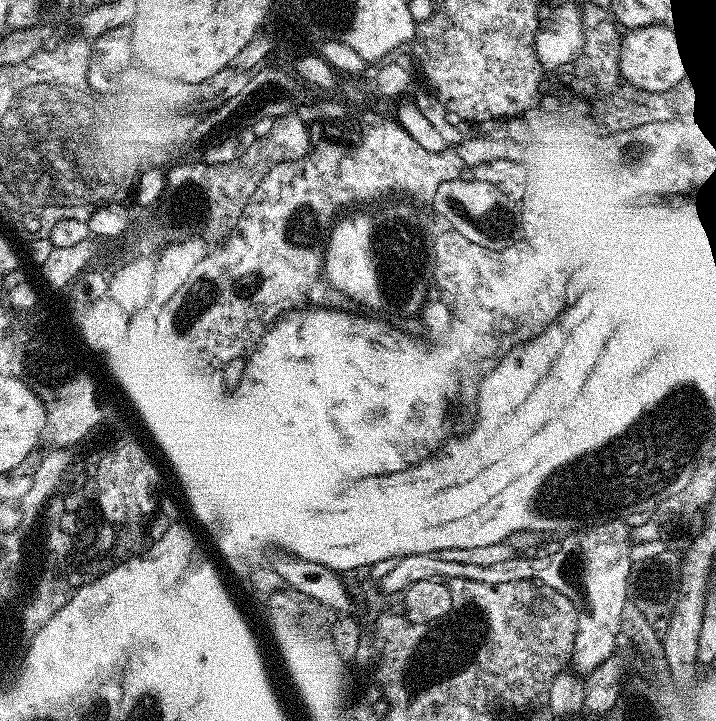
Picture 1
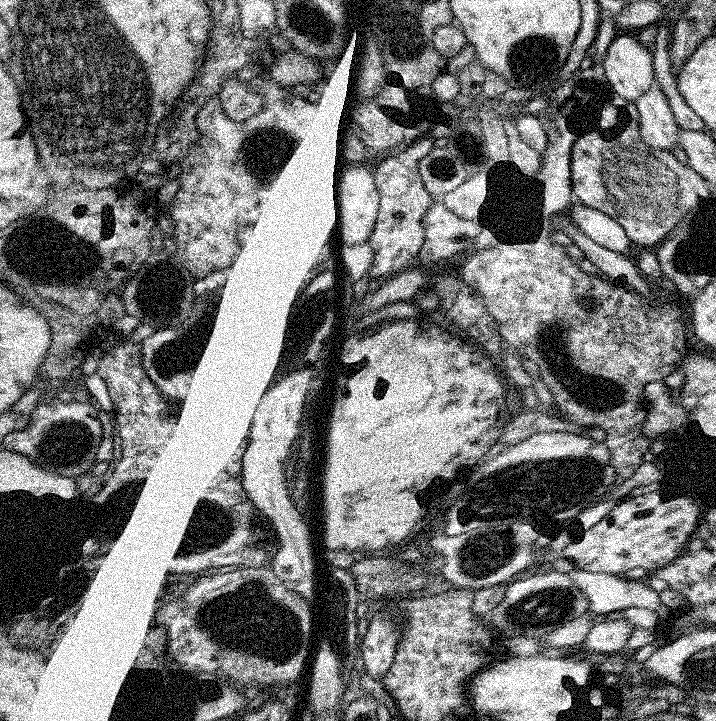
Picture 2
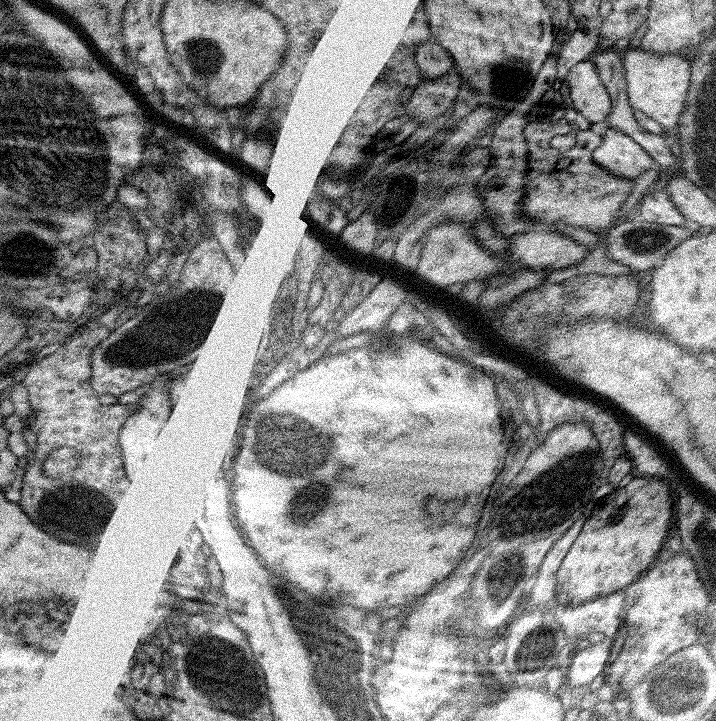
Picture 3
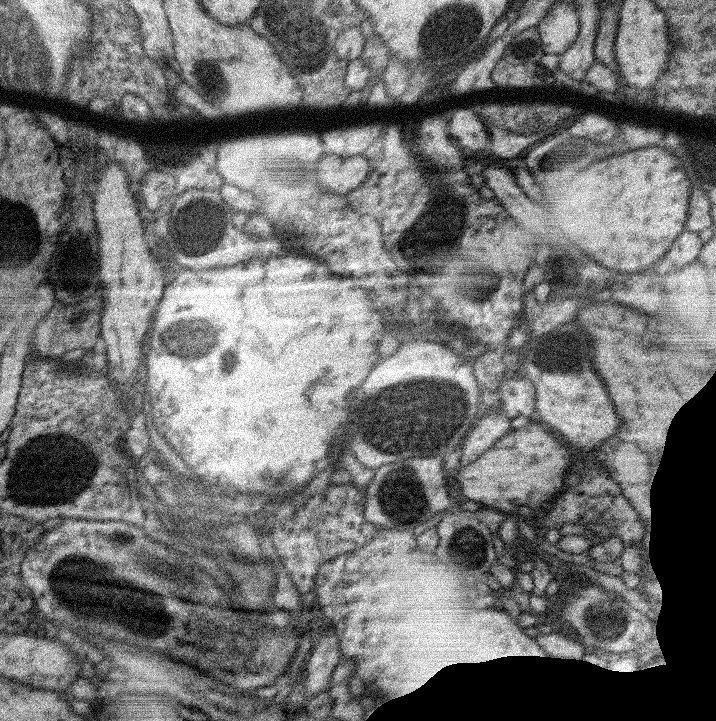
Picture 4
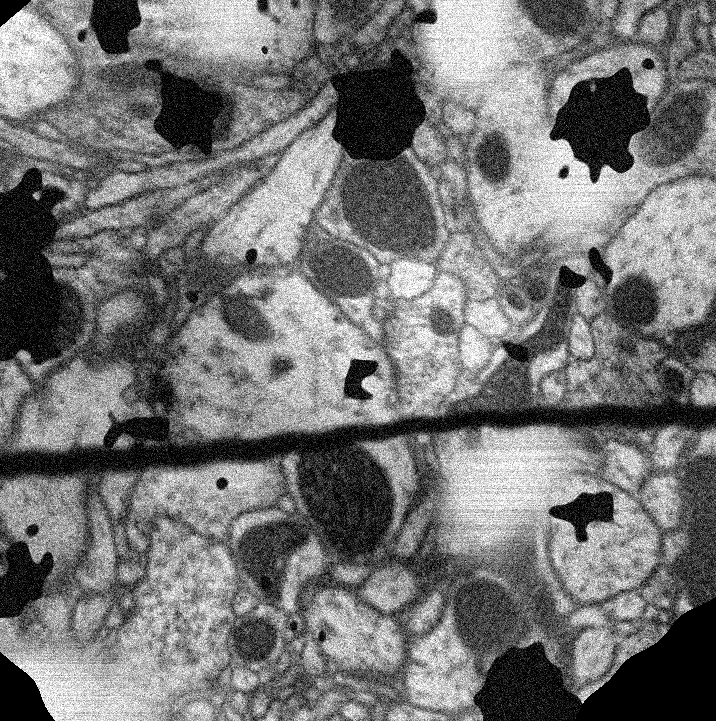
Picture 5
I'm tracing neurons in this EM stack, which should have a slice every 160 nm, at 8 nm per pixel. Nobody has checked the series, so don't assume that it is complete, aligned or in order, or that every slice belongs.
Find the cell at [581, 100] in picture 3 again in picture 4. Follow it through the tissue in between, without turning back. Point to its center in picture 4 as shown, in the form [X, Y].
[560, 28]

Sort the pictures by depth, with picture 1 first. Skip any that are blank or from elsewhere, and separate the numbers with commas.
1, 5, 4, 2, 3

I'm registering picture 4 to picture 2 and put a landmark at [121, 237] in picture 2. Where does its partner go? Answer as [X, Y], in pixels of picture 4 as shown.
[44, 197]

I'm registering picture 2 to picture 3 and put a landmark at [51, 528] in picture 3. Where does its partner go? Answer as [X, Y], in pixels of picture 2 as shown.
[113, 521]

